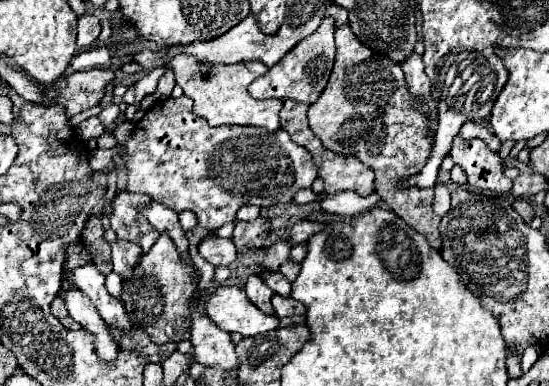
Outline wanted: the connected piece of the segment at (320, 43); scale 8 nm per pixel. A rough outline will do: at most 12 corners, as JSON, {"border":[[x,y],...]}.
{"border":[[334,18],[256,78],[256,100],[314,104],[332,72]]}

